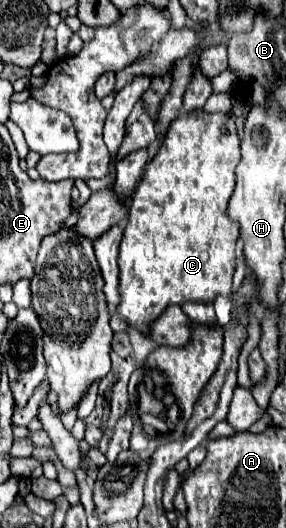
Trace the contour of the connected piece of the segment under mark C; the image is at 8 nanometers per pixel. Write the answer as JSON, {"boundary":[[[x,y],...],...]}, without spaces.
{"boundary":[[[197,110],[197,112],[185,112],[181,116],[177,116],[177,120],[173,120],[173,124],[169,124],[169,132],[165,132],[161,146],[157,150],[157,154],[147,162],[145,174],[141,178],[141,182],[137,184],[137,190],[129,202],[129,222],[125,226],[123,232],[123,240],[121,240],[121,248],[119,248],[119,292],[121,292],[121,304],[117,308],[117,314],[121,318],[125,318],[131,326],[139,328],[143,334],[147,334],[149,324],[161,316],[161,312],[169,306],[169,304],[183,304],[183,302],[213,302],[219,294],[231,294],[231,278],[235,272],[235,244],[237,244],[237,224],[233,224],[233,220],[229,220],[227,214],[227,204],[229,204],[229,196],[233,194],[235,188],[235,166],[239,164],[239,136],[237,136],[237,128],[235,128],[235,116],[233,112],[215,112],[215,114],[207,114],[205,110]]]}

